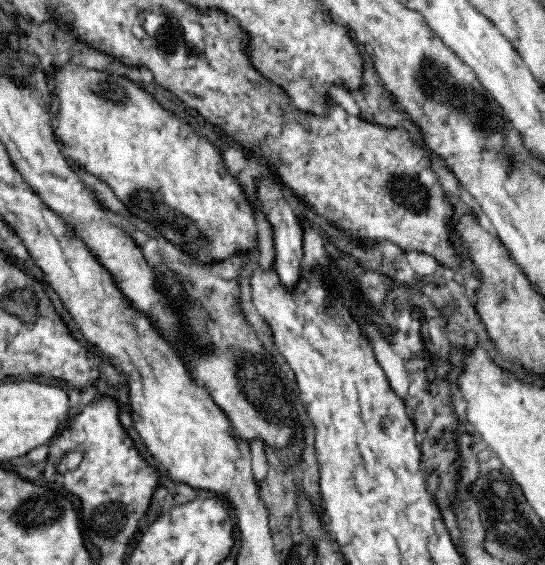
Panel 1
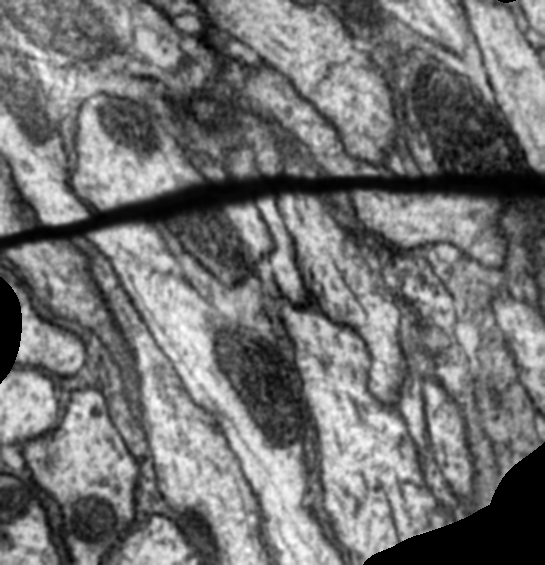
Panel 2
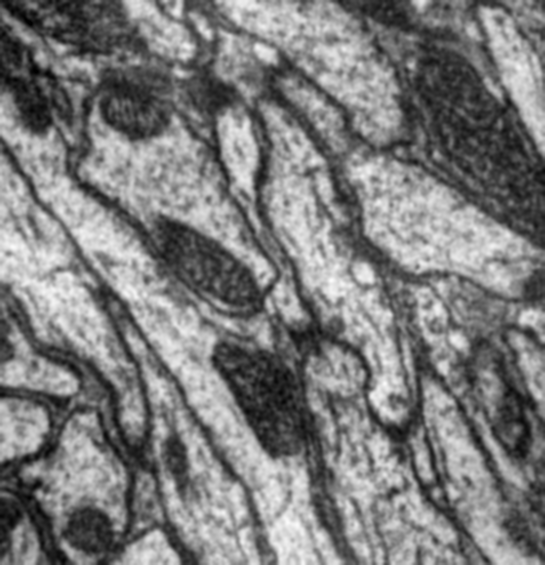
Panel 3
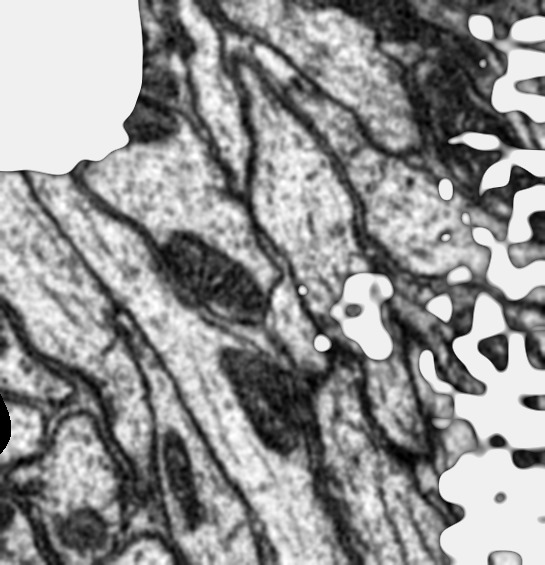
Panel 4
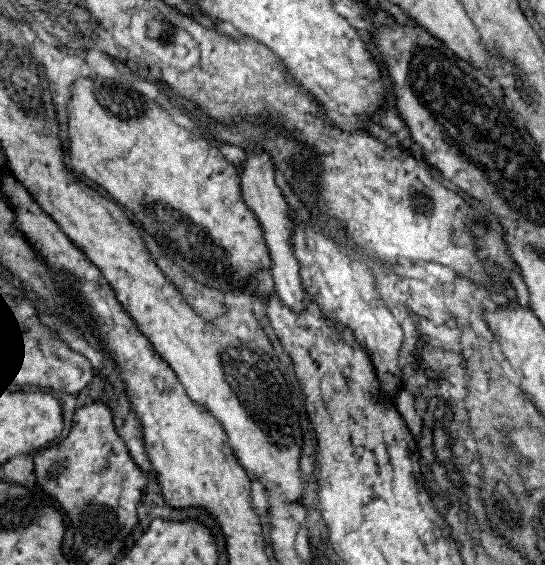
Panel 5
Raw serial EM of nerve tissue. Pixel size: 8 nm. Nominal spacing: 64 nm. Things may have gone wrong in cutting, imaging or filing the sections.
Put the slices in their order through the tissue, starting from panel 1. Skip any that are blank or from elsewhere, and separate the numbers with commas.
1, 5, 2, 3, 4

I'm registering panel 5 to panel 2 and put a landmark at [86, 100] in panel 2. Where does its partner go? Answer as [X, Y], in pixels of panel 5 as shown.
[85, 86]

